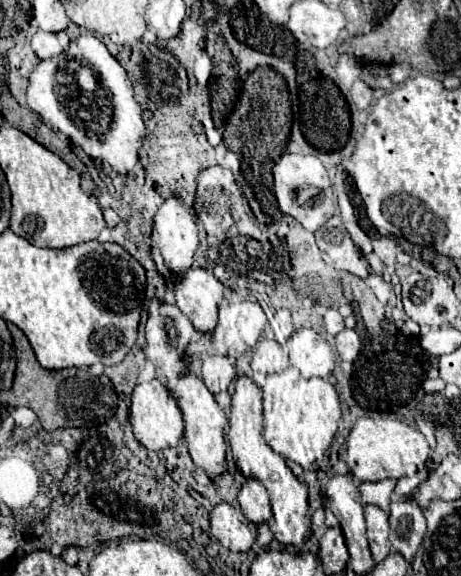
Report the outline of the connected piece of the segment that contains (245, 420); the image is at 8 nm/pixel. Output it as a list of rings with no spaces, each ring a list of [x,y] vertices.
[[[249,377],[235,379],[235,393],[233,393],[231,417],[229,417],[229,445],[241,473],[245,477],[259,479],[269,493],[271,509],[273,509],[273,519],[269,521],[269,527],[273,531],[273,537],[281,545],[303,545],[311,537],[307,485],[293,475],[293,471],[287,467],[285,459],[279,453],[273,453],[273,449],[269,449],[263,437],[261,389]]]

